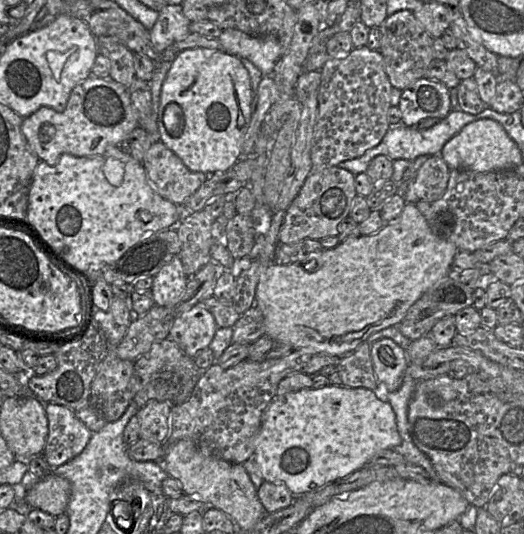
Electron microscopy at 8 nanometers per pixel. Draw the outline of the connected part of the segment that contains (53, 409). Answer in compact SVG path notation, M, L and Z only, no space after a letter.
M47 403L45 412L48 419L48 436L43 450L43 457L51 468L62 465L82 452L89 442L92 432L79 420L75 412L65 406Z

